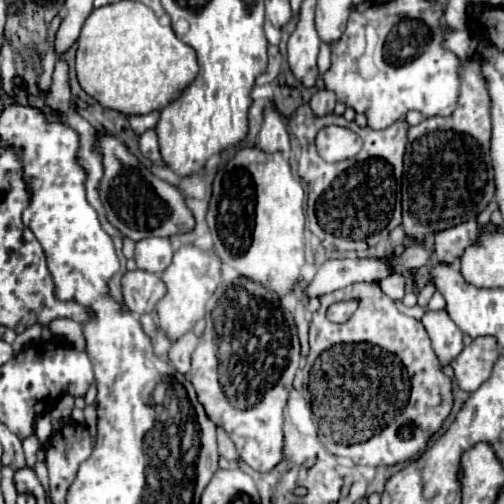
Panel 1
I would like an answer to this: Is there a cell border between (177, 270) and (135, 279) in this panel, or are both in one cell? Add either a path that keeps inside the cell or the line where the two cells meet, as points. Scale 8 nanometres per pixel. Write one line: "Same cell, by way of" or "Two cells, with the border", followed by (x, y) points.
Two cells, with the border (157, 304), (167, 293), (167, 287), (161, 275)

